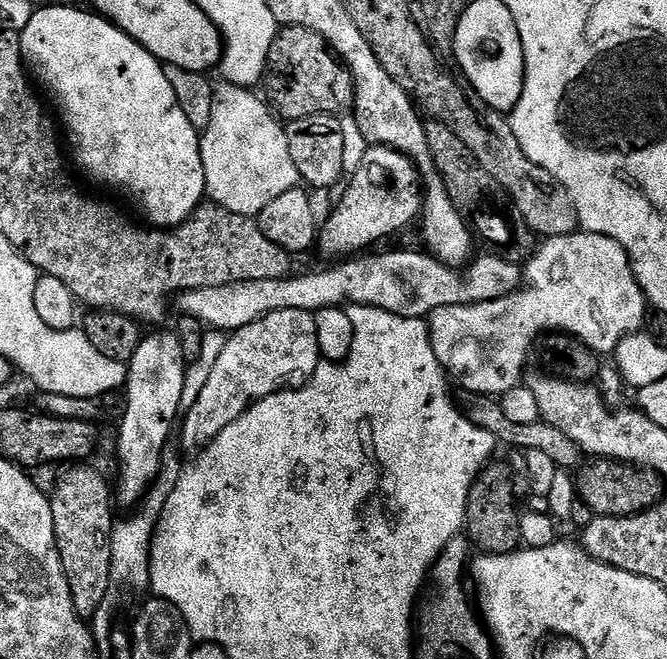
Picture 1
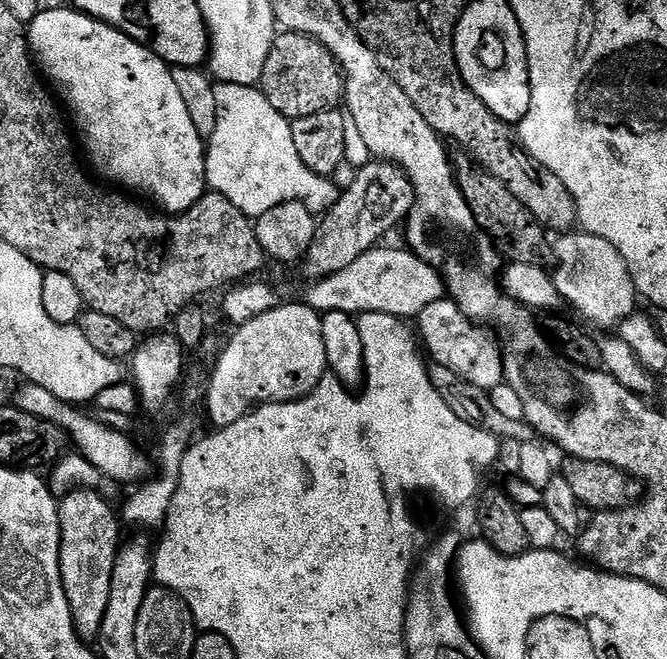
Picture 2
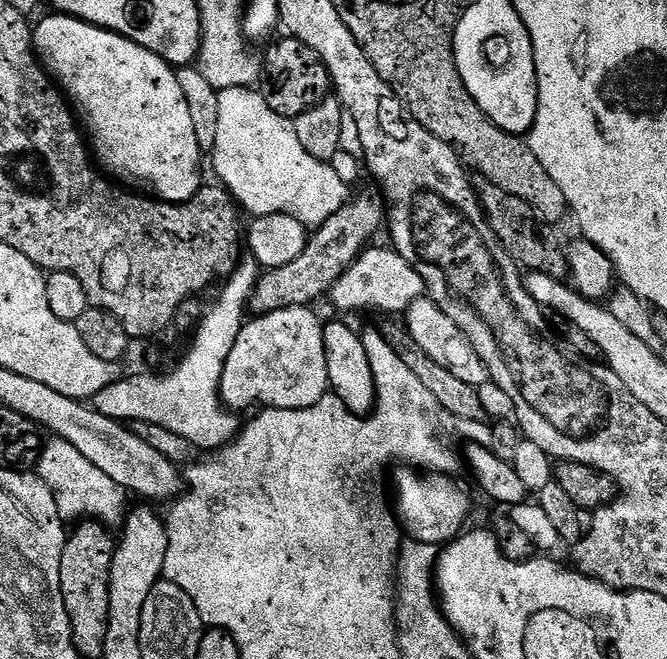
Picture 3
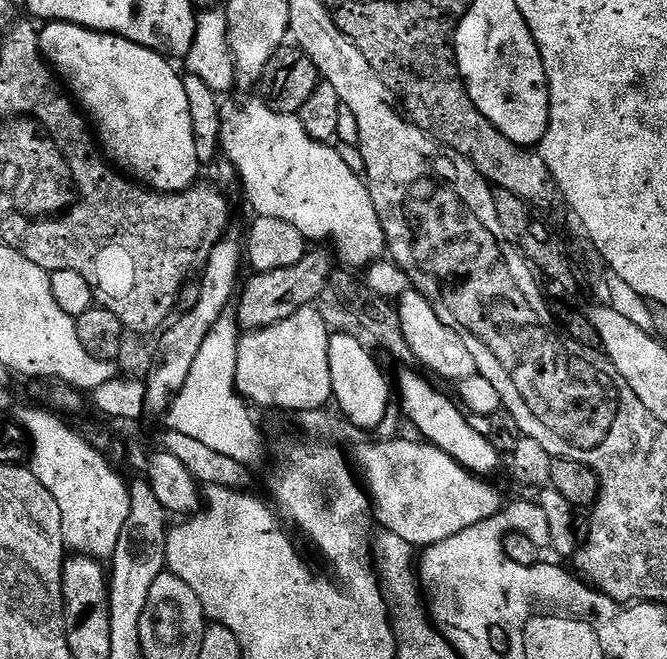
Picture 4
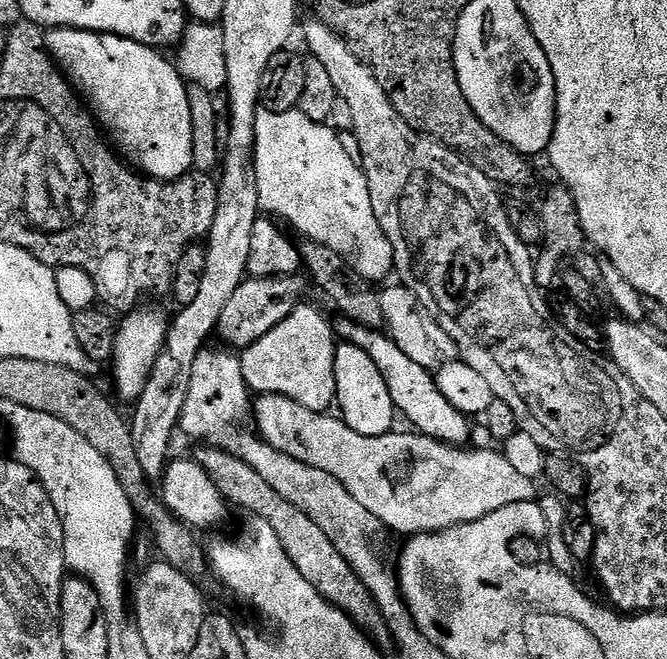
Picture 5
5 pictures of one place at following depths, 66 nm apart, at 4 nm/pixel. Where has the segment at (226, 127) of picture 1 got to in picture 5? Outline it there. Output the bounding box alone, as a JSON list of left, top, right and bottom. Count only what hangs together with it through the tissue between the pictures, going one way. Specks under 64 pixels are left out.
[254,110,396,282]

